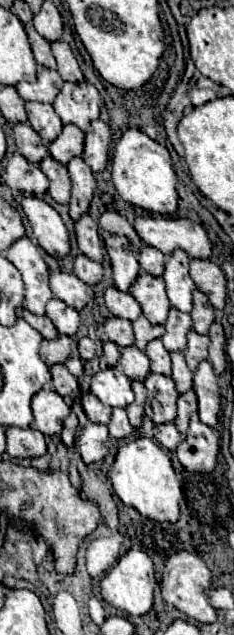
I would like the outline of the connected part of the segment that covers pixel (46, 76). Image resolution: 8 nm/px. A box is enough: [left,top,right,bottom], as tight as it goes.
[16,68,62,104]

